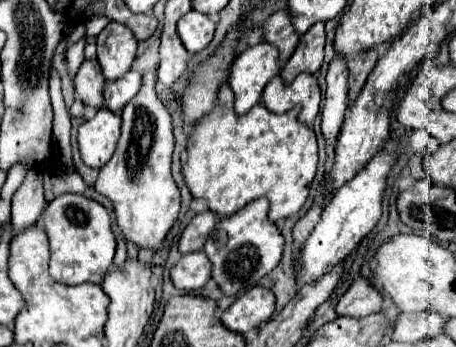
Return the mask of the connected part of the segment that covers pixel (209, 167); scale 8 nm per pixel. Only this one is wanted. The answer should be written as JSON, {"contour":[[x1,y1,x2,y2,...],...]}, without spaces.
{"contour":[[226,85,218,91,218,105,208,113,192,131,188,145,188,163,182,169,188,189,194,197,206,199,208,209,218,215,232,215,250,201,266,197,272,207,272,221,286,219,302,209,308,197,310,183,316,175,318,165,318,143,310,127,298,121,298,105,286,113,272,113,262,103,254,105,246,115,238,117,234,111,234,91]]}

